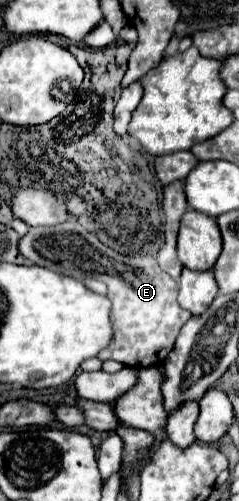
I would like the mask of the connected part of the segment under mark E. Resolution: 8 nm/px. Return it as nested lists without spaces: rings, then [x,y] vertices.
[[[67,220],[59,226],[39,226],[29,228],[29,232],[19,240],[19,252],[29,264],[43,266],[77,280],[87,276],[107,284],[107,296],[113,304],[113,340],[107,350],[99,354],[101,360],[117,360],[125,366],[145,366],[155,362],[165,362],[171,348],[175,346],[181,326],[191,318],[191,314],[179,308],[177,302],[177,282],[167,276],[151,256],[125,256],[113,248],[101,244],[101,240],[91,232],[81,232],[77,220]]]

